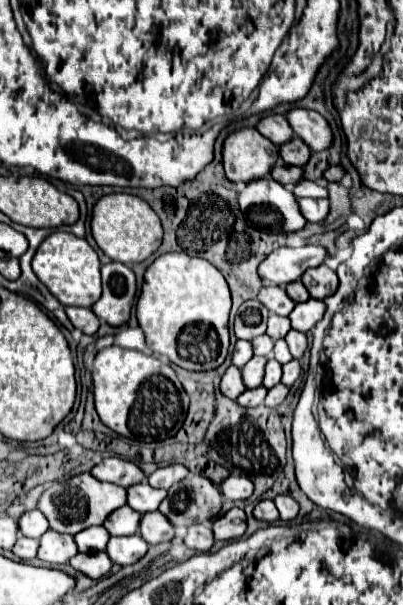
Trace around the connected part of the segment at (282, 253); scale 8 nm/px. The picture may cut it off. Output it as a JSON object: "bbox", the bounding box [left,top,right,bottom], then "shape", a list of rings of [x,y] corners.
{"bbox":[259,245,327,285],"shape":[[[305,245],[299,249],[279,247],[259,267],[261,277],[267,283],[287,285],[299,281],[309,267],[317,267],[327,259],[327,249],[321,245]]]}

